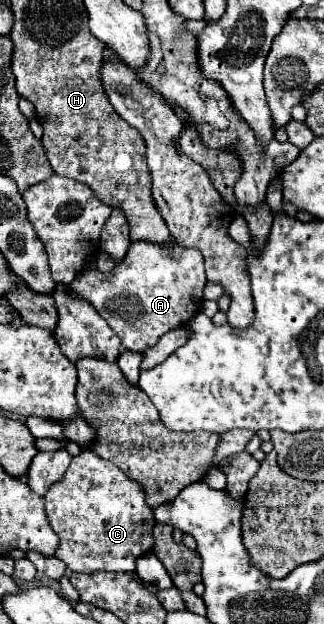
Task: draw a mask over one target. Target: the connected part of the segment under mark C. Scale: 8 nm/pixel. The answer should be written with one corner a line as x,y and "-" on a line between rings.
90,451
72,459
64,479
52,485
44,501
48,521
60,537
56,557
72,571
134,571
134,561
154,547
152,527
156,521
144,501
142,485

